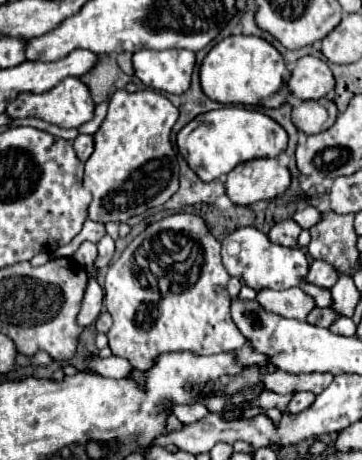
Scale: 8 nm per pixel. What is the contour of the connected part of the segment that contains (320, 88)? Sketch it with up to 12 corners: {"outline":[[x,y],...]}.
{"outline":[[301,57],[287,87],[297,99],[333,91],[333,73],[323,59]]}

